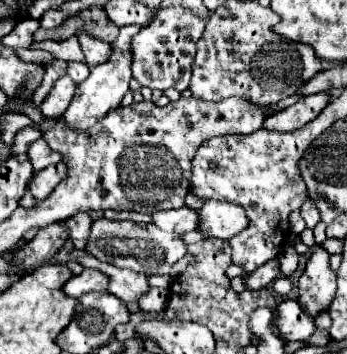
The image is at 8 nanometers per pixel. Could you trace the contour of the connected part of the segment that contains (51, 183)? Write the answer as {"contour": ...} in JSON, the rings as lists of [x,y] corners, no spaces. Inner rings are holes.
{"contour":[[[55,163],[55,165],[49,165],[45,169],[41,169],[33,181],[29,183],[29,191],[33,193],[33,197],[37,201],[49,197],[49,193],[53,193],[53,189],[67,177],[67,167],[61,163]]]}

